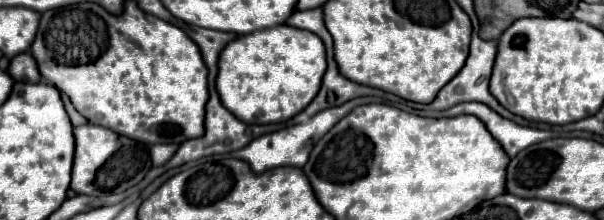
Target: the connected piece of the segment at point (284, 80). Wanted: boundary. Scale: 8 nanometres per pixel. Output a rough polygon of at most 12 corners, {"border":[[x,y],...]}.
{"border":[[275,26],[229,42],[215,84],[245,124],[317,96],[325,46]]}

